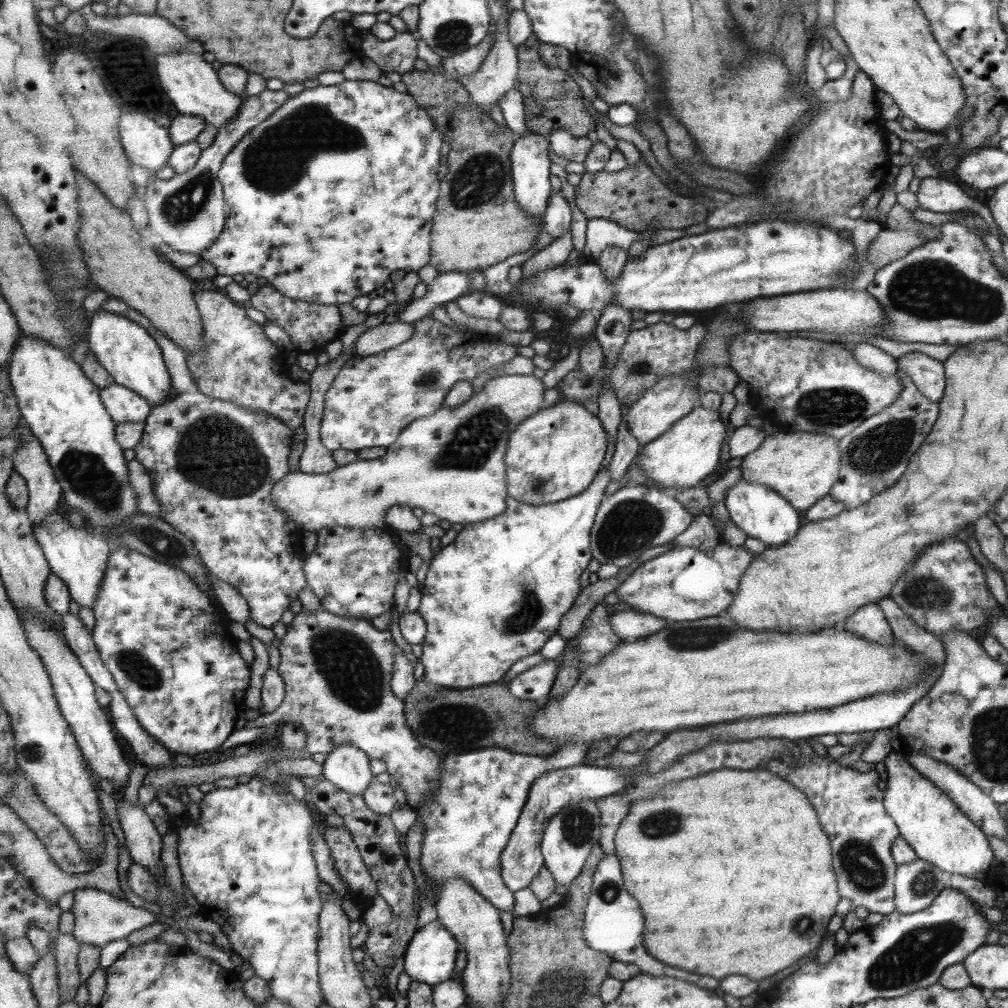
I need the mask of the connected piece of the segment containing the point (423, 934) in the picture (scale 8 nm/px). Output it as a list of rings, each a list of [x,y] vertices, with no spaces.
[[[437,919],[418,928],[402,954],[403,972],[431,986],[451,978],[457,952],[453,937]]]

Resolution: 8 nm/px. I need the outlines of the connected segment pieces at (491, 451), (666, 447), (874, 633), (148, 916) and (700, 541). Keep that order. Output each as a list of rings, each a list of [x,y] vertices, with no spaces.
[[[501,375],[497,376],[497,378],[490,378],[486,380],[479,391],[473,392],[471,399],[461,407],[455,409],[445,409],[442,407],[433,412],[431,416],[423,416],[422,419],[417,419],[413,423],[409,423],[402,429],[401,434],[398,435],[395,442],[386,448],[385,454],[375,460],[355,460],[345,466],[333,468],[331,472],[323,474],[309,474],[299,471],[291,472],[290,475],[286,475],[281,480],[278,480],[277,483],[274,483],[273,491],[270,493],[273,497],[273,503],[279,511],[286,513],[291,520],[294,520],[295,524],[299,525],[299,528],[303,528],[304,531],[315,532],[321,528],[330,527],[331,524],[347,526],[347,528],[375,528],[375,526],[383,523],[383,516],[386,515],[387,508],[397,506],[397,504],[405,504],[409,508],[421,508],[423,512],[435,514],[439,520],[445,520],[445,522],[451,522],[451,524],[456,525],[479,523],[482,520],[499,516],[506,510],[506,498],[508,496],[506,492],[505,458],[510,436],[514,434],[519,423],[523,422],[525,418],[530,418],[535,412],[545,408],[541,396],[543,396],[541,379],[537,380],[533,375]]]
[[[695,407],[689,415],[683,416],[677,423],[657,439],[643,445],[639,455],[639,466],[645,480],[651,480],[660,490],[681,491],[697,486],[701,478],[713,472],[719,462],[719,448],[725,428],[715,411]]]
[[[876,603],[864,604],[853,615],[840,624],[843,630],[861,636],[873,644],[893,644],[896,638],[890,624],[887,624],[885,613]]]
[[[82,888],[75,891],[76,901],[72,908],[75,926],[73,934],[82,945],[91,944],[99,948],[113,940],[123,940],[138,928],[159,922],[157,917],[146,909],[132,906],[131,903],[114,897],[110,892]]]
[[[707,512],[697,515],[681,535],[675,536],[672,541],[673,548],[713,548],[720,544],[720,533],[713,528],[711,519],[707,518]]]

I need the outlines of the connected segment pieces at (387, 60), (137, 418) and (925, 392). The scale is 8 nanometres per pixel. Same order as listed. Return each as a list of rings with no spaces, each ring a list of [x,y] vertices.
[[[363,31],[362,56],[371,60],[381,72],[411,72],[414,70],[416,56],[416,41],[414,35],[399,32],[389,40],[379,40],[368,31]]]
[[[117,383],[102,389],[102,402],[117,424],[145,422],[153,410],[136,392]]]
[[[908,352],[895,358],[897,371],[905,371],[918,392],[927,401],[939,403],[945,386],[945,372],[941,361],[920,352]]]

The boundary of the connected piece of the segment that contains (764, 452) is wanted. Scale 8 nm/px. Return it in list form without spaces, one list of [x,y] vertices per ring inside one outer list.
[[[776,430],[763,437],[761,445],[741,461],[741,480],[765,484],[784,497],[795,509],[807,510],[829,494],[839,479],[842,450],[831,436],[813,432]]]

